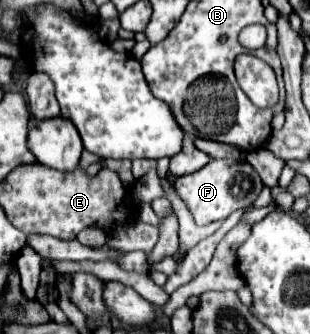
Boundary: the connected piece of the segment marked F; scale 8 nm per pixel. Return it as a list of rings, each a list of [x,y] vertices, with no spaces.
[[[211,160],[201,170],[193,172],[193,174],[179,176],[175,180],[175,190],[181,196],[181,200],[187,204],[187,208],[191,210],[195,222],[199,226],[205,226],[209,222],[225,220],[235,210],[241,210],[241,208],[251,206],[257,200],[257,196],[261,194],[263,184],[261,184],[259,174],[247,162]]]

